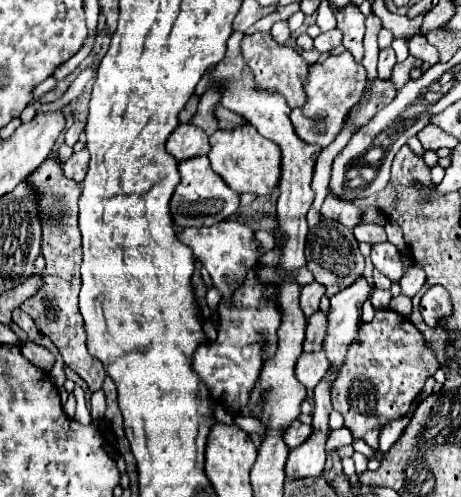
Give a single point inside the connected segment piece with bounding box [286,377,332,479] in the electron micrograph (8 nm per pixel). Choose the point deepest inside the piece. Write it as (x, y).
(307, 460)

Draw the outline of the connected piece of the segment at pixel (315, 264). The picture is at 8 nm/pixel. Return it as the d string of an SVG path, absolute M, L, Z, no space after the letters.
M322 219L316 227L310 229L306 239L306 261L308 269L314 273L314 279L326 287L326 297L332 297L344 287L352 285L364 273L364 257L358 249L352 231L328 219Z

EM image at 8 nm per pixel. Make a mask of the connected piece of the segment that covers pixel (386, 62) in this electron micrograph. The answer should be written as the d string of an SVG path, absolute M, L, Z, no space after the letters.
M388 47L384 51L380 51L380 59L378 59L378 77L380 79L390 79L390 73L392 73L392 67L396 65L396 55L394 55L394 49Z

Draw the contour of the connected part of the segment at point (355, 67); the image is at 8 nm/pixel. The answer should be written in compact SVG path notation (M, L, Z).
M342 53L338 57L326 57L320 63L310 65L308 77L304 81L304 91L306 91L306 103L304 107L292 109L290 121L294 125L296 135L306 141L306 143L318 143L322 147L330 145L340 129L344 127L344 119L350 113L350 109L358 103L366 83L366 71L360 63L352 59L352 55Z

